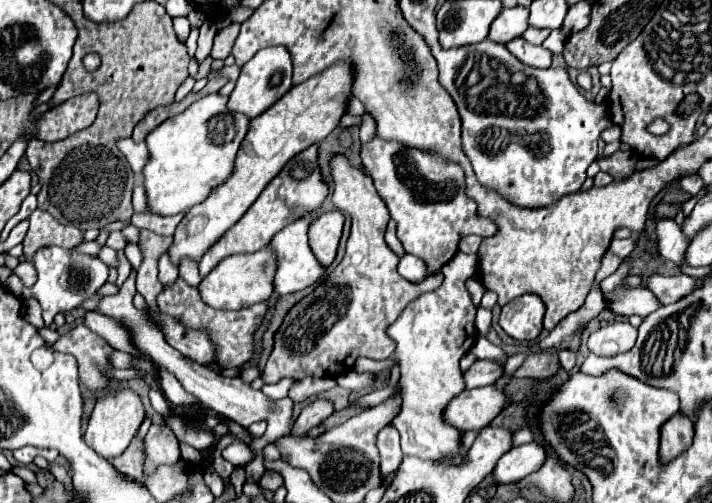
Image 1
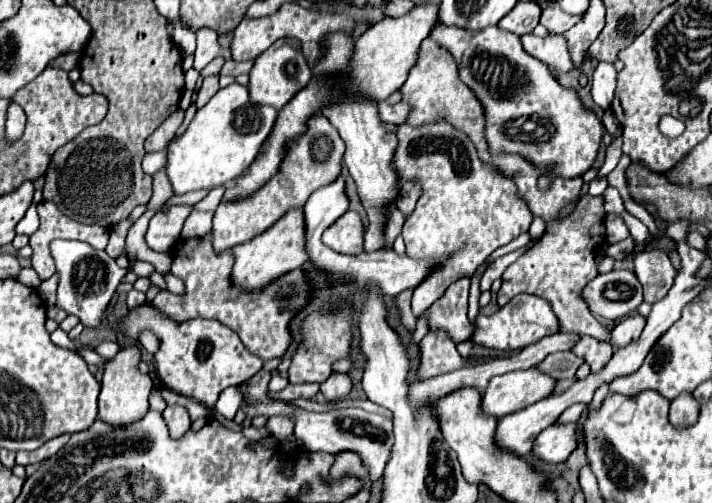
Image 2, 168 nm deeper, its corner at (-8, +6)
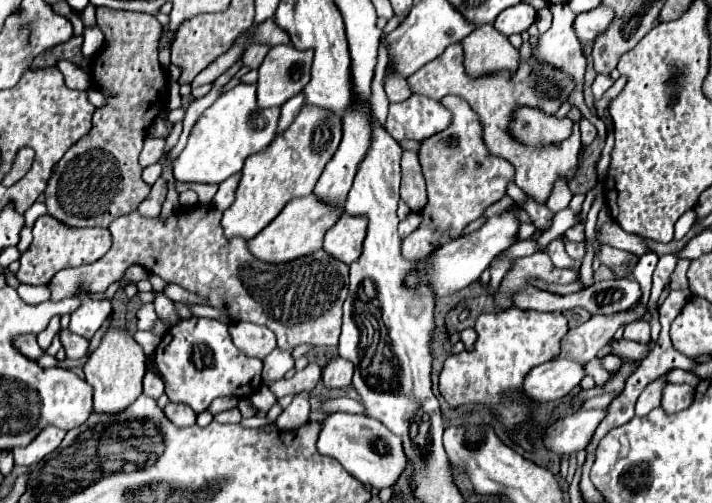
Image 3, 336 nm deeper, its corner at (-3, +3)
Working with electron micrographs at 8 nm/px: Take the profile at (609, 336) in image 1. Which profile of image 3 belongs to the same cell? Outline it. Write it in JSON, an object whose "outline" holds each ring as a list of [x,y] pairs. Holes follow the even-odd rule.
{"outline":[[[643,319],[643,321],[635,321],[635,323],[627,325],[625,327],[625,339],[637,341],[637,343],[649,343],[651,341],[651,327],[649,327],[649,323]]]}

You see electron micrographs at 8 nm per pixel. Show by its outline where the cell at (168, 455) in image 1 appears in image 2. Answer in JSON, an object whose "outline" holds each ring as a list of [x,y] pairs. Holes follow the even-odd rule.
{"outline":[[[168,406],[164,412],[164,422],[170,430],[170,438],[182,438],[190,430],[190,416],[182,406]]]}

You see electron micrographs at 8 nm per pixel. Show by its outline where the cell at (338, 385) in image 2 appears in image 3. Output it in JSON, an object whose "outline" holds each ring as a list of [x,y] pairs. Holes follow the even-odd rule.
{"outline":[[[335,357],[323,371],[323,383],[329,389],[349,387],[351,377],[353,377],[353,365],[351,365],[351,361],[347,361],[343,357]]]}

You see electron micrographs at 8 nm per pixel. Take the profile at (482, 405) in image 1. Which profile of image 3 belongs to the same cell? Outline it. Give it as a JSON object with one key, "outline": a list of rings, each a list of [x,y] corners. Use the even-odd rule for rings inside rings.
{"outline":[[[559,357],[555,361],[531,369],[531,373],[525,377],[523,389],[529,399],[537,403],[557,401],[567,397],[585,375],[585,363]]]}

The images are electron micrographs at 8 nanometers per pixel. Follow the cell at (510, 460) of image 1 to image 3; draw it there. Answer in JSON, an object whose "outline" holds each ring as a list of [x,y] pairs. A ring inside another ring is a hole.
{"outline":[[[583,409],[567,415],[549,427],[545,435],[545,447],[557,455],[571,455],[585,449],[605,415],[607,409]]]}

